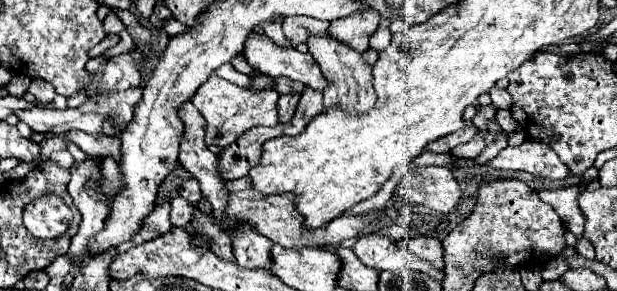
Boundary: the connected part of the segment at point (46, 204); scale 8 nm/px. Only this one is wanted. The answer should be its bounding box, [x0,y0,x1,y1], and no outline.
[23,194,73,238]

